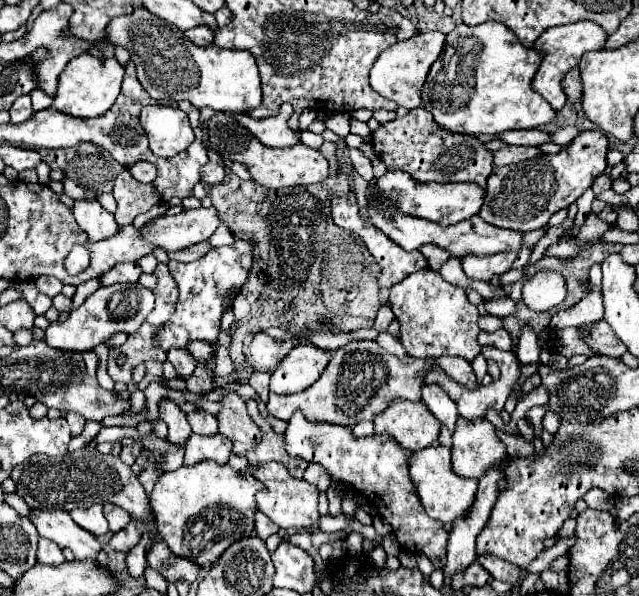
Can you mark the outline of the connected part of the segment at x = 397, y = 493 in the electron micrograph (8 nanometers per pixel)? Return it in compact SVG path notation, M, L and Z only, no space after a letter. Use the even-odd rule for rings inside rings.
M294 413L286 427L286 451L290 455L304 457L306 461L320 463L332 479L350 485L356 493L364 495L376 511L392 525L400 547L404 551L424 553L436 569L446 565L446 547L448 533L444 531L442 521L432 519L416 495L416 487L410 477L410 451L404 451L394 437L390 435L370 435L364 439L354 439L348 427L328 425L328 423L310 423L302 413Z

